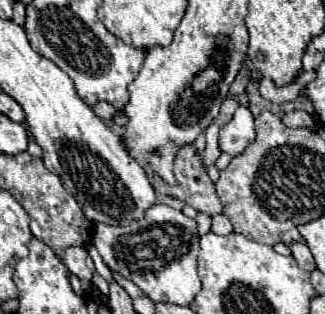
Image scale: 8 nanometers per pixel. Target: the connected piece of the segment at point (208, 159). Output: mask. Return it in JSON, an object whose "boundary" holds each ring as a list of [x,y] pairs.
{"boundary":[[[210,124],[206,130],[206,150],[204,150],[204,168],[210,168],[218,156],[220,156],[220,148],[218,148],[218,126]]]}

